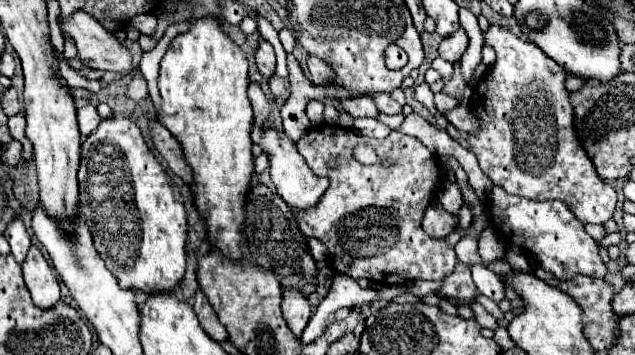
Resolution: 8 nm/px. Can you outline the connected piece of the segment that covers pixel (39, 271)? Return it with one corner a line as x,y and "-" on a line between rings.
38,247
30,249
30,255
26,257
26,263
22,265
22,273
36,307
52,309
60,301
58,279
52,267
48,265
48,261
42,257

